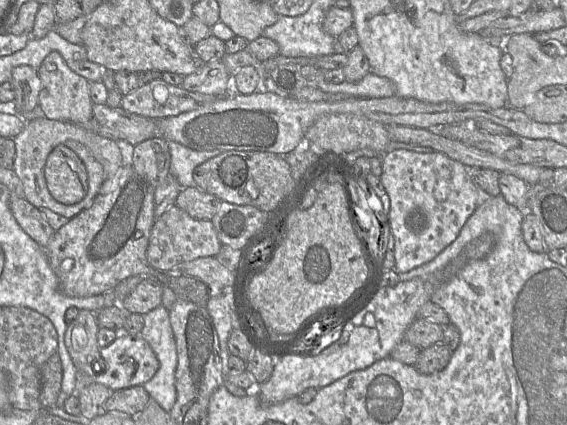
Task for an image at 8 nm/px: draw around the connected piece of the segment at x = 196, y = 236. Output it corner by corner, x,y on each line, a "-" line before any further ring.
176,204
156,219
150,233
147,248
148,264
160,271
177,271
183,263
200,257
216,256
222,244
211,220
192,218

